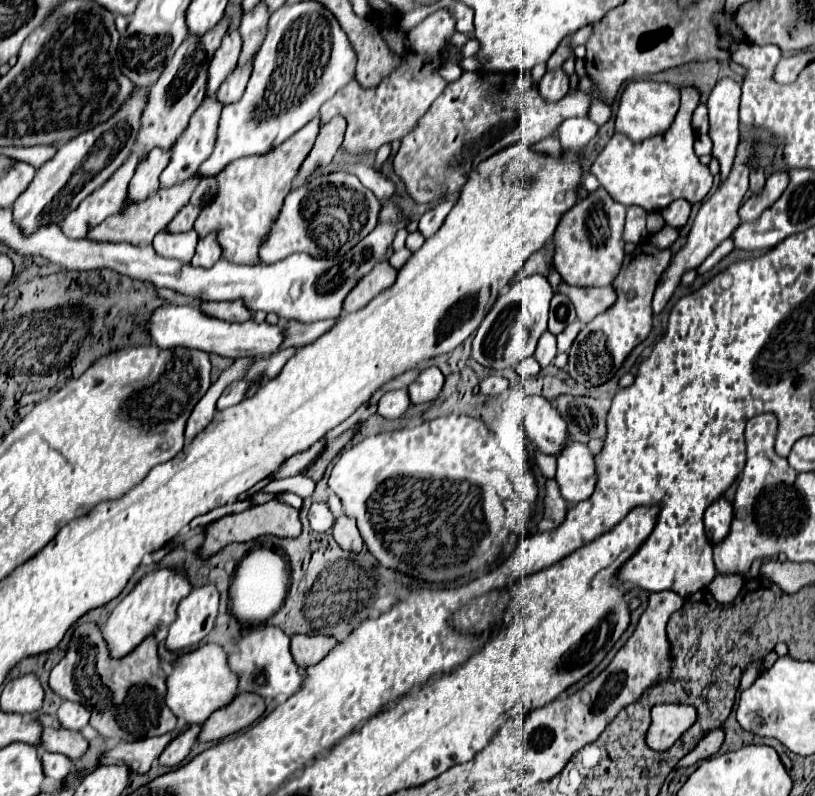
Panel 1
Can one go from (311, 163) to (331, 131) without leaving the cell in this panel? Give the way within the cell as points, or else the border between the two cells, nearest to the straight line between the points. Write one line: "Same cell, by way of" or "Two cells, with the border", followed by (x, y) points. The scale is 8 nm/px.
Same cell, by way of (322, 147)

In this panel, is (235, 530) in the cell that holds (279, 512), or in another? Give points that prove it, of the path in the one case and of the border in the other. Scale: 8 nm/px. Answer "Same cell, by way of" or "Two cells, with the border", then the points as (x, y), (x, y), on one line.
Same cell, by way of (257, 521)

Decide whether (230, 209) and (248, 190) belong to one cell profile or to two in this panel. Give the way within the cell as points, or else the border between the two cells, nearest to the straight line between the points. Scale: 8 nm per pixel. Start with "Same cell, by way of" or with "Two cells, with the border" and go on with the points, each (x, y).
Same cell, by way of (234, 197)

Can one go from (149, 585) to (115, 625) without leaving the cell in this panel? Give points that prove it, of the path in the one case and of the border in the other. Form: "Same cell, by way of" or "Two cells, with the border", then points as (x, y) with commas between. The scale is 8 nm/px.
Same cell, by way of (125, 618)

